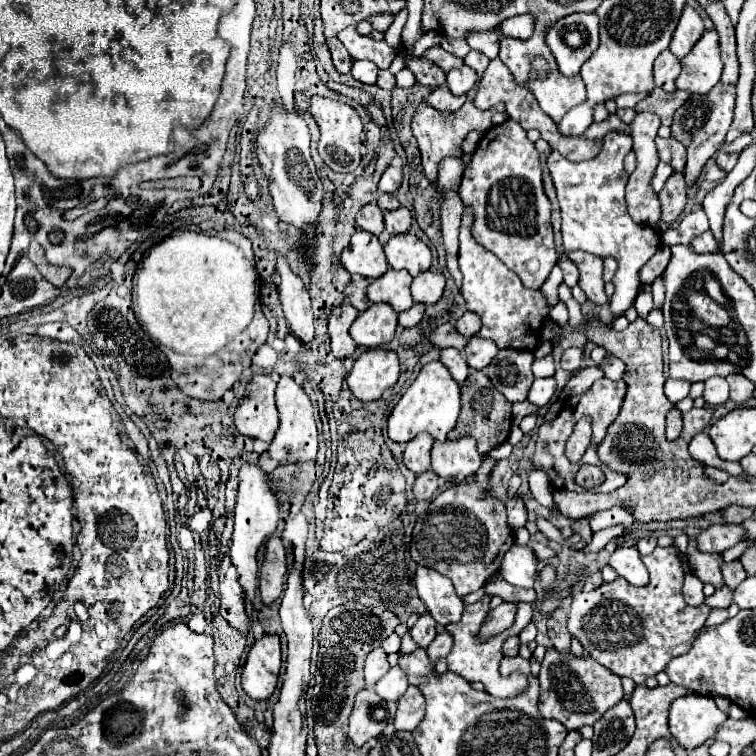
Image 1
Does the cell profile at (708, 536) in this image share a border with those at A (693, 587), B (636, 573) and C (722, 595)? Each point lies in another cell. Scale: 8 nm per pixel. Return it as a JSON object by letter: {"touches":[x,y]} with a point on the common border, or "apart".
{"A":"apart","B":"apart","C":"apart"}

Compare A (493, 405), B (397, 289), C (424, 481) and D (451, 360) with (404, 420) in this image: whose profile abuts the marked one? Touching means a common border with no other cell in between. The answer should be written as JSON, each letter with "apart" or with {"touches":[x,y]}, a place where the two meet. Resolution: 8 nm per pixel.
{"A":{"touches":[459,412]},"B":"apart","C":"apart","D":{"touches":[449,372]}}

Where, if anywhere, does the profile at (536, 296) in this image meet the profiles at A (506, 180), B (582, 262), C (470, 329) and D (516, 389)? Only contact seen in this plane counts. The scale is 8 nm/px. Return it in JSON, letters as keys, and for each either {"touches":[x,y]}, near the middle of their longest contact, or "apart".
{"A":{"touches":[494,253]},"B":"apart","C":{"touches":[479,319]},"D":{"touches":[516,348]}}

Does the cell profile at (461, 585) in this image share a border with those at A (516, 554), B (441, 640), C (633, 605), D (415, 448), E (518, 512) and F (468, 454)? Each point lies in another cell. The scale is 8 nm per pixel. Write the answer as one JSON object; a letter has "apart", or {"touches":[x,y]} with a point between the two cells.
{"A":{"touches":[503,556]},"B":"apart","C":"apart","D":"apart","E":{"touches":[507,520]},"F":{"touches":[478,467]}}

